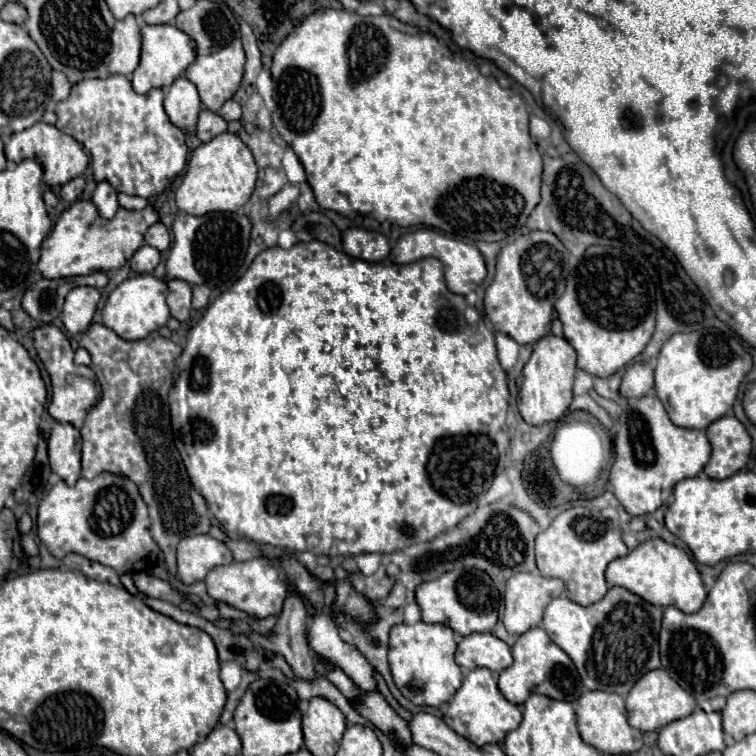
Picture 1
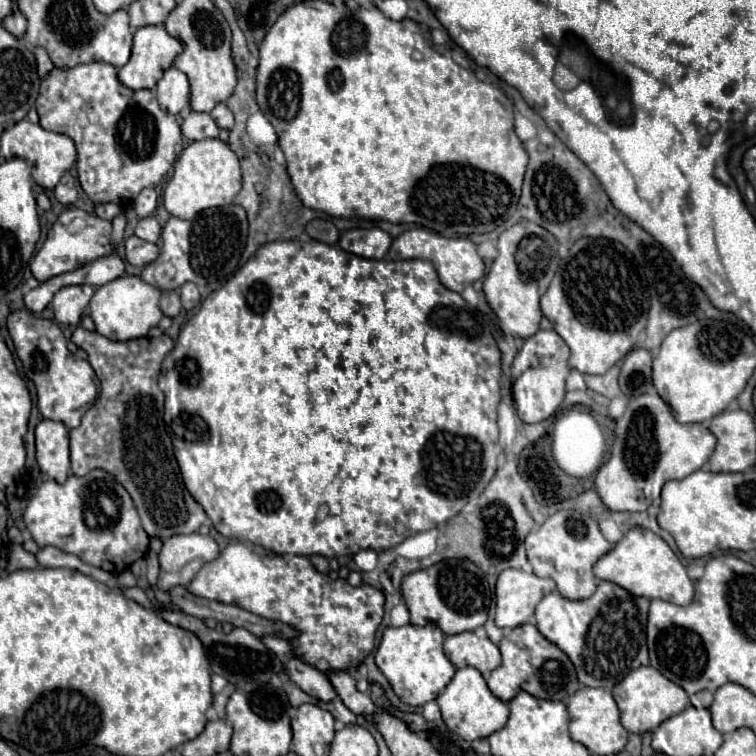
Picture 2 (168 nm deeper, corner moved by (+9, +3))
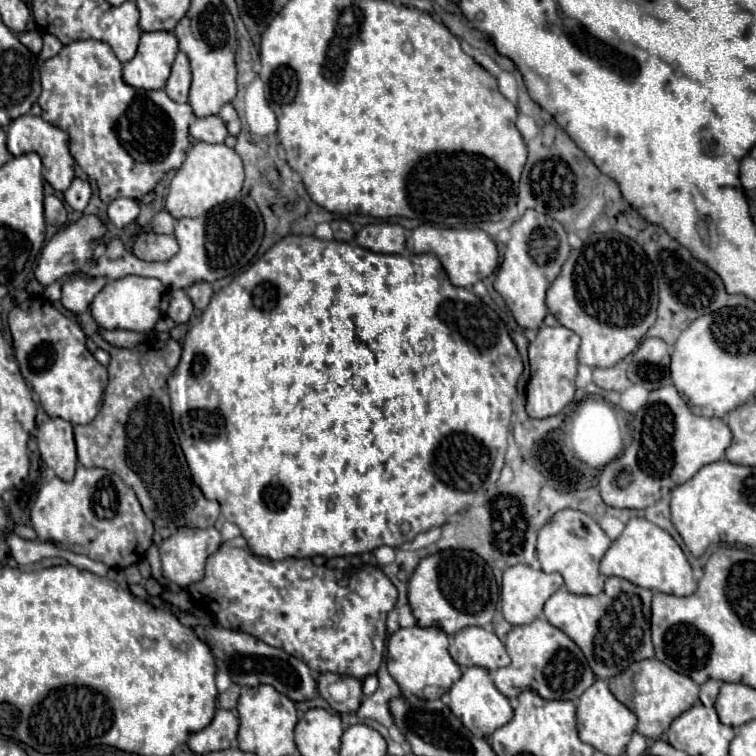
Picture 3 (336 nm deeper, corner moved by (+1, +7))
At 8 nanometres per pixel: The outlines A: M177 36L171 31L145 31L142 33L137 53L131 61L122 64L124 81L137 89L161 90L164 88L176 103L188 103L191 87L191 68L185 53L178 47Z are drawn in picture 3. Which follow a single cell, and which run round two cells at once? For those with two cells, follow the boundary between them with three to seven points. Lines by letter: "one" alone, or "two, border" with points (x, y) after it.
A: two, border (179, 50), (170, 66), (164, 88)

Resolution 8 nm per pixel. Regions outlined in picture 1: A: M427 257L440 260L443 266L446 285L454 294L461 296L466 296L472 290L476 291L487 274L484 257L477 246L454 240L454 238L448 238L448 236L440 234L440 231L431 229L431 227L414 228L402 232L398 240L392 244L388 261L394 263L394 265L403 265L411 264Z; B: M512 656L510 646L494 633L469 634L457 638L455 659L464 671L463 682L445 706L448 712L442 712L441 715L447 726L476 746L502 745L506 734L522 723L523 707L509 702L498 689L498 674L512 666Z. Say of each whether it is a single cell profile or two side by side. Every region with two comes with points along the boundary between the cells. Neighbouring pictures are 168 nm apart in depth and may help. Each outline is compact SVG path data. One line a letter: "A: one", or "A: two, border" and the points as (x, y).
A: one
B: two, border (464, 672), (483, 666), (488, 667), (497, 674)

